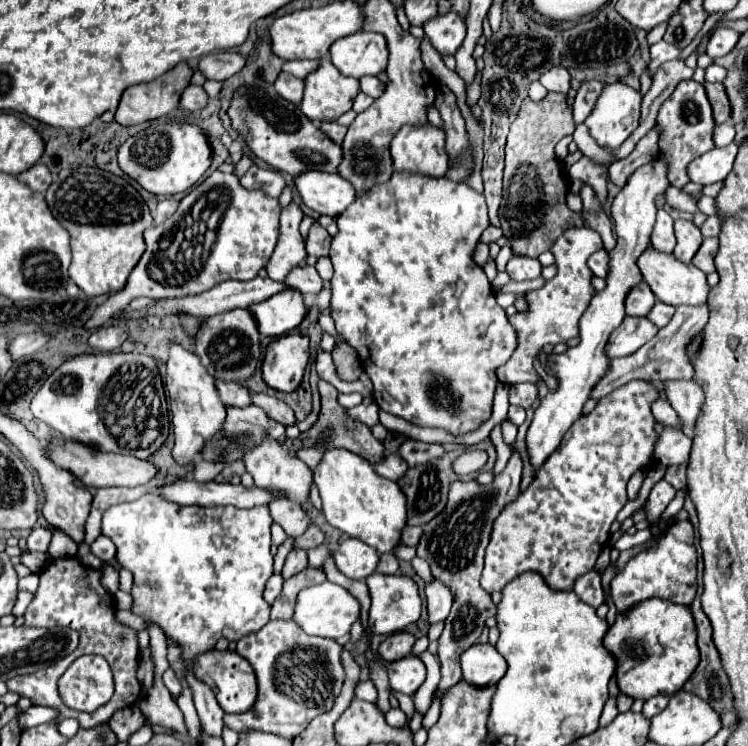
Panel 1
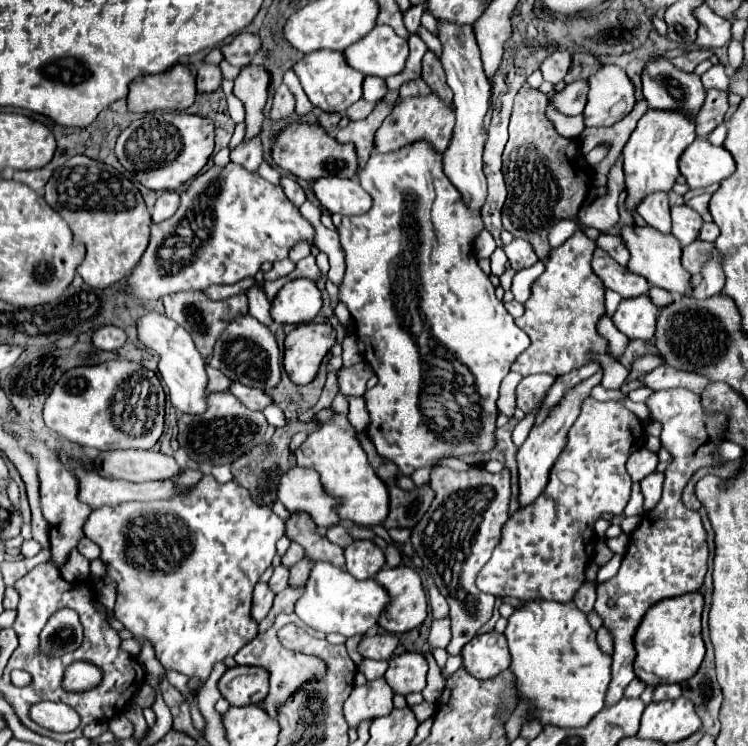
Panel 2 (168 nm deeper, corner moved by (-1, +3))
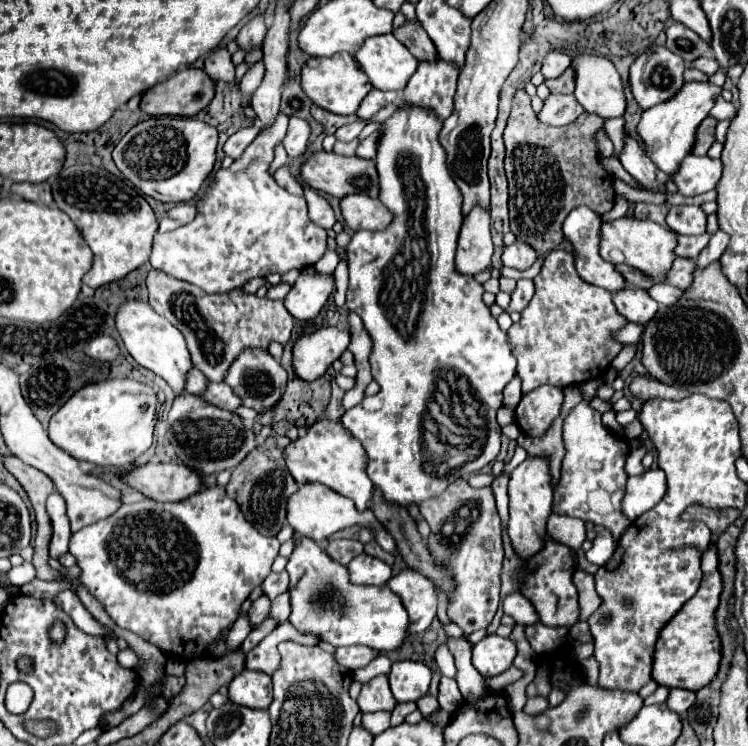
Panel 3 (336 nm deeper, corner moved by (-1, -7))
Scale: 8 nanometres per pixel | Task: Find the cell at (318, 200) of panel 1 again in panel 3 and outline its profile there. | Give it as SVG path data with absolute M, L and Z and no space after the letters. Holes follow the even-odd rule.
M349 194L339 200L341 216L349 230L381 230L389 224L393 214L375 198L365 194Z

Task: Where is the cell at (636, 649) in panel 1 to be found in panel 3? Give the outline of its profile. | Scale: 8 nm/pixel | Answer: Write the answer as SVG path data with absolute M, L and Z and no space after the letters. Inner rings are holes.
M709 546L703 556L703 582L701 590L683 604L681 612L677 612L661 630L655 654L653 654L653 670L651 678L659 686L667 688L685 688L697 692L701 686L709 684L717 674L721 660L721 644L715 632L715 610L721 594L721 576L717 570L717 552L715 546Z

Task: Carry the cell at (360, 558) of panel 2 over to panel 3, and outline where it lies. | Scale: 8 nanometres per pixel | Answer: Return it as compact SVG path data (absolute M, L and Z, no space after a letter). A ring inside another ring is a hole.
M359 554L349 562L349 574L351 574L351 582L353 584L371 584L371 586L381 586L391 578L391 568L369 556L369 554Z

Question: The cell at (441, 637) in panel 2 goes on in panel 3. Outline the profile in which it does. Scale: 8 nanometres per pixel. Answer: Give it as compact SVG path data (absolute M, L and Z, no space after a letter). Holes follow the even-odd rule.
M441 644L435 652L435 662L441 670L443 676L449 676L449 678L455 678L455 664L453 664L453 654L449 652L449 648L445 644Z

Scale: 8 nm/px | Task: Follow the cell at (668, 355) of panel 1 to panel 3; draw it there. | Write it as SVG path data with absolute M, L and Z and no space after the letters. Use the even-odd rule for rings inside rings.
M717 230L717 232L711 236L709 244L701 250L701 254L699 254L699 258L697 258L697 266L699 266L699 268L707 268L709 264L721 260L721 256L723 256L723 252L725 252L725 248L727 248L727 242L729 242L729 236L725 236L721 230Z

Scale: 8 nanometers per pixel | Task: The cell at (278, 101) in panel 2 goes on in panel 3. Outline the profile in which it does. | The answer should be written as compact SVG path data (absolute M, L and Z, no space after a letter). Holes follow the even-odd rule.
M279 114L271 126L259 132L259 136L251 142L239 160L235 160L227 170L215 172L215 176L209 180L207 194L197 198L197 216L193 222L167 234L155 234L151 252L151 266L155 270L163 270L167 276L195 284L207 294L223 294L231 292L233 288L237 290L247 280L257 276L267 276L271 272L285 274L291 268L303 270L313 266L325 254L327 232L309 220L305 198L297 198L285 192L275 184L273 176L267 174L267 168L273 160L273 150L287 134L287 124L289 116Z

